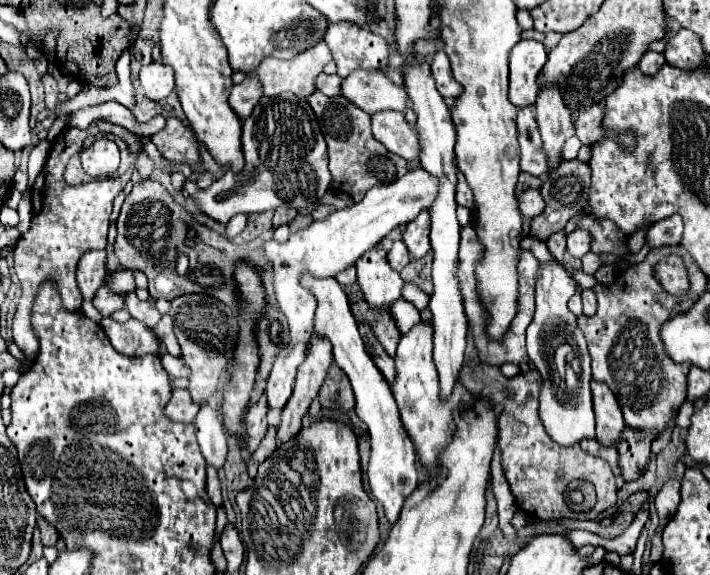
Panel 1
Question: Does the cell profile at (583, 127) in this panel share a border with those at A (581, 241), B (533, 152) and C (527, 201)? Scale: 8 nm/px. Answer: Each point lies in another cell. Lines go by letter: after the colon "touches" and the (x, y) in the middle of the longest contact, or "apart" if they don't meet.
A: apart
B: apart
C: apart

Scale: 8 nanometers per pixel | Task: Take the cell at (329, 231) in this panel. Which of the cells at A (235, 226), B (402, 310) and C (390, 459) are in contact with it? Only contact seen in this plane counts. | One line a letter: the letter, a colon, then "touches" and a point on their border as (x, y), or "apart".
A: apart
B: apart
C: touches (313, 293)

